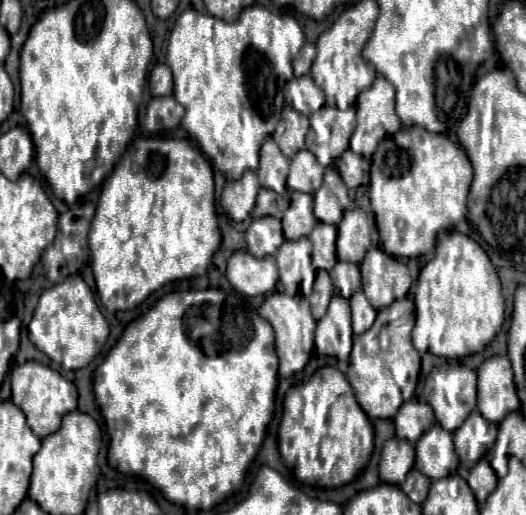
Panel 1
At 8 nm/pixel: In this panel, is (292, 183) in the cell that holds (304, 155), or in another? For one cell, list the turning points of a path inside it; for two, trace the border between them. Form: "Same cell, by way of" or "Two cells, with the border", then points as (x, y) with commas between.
Same cell, by way of (295, 179)

